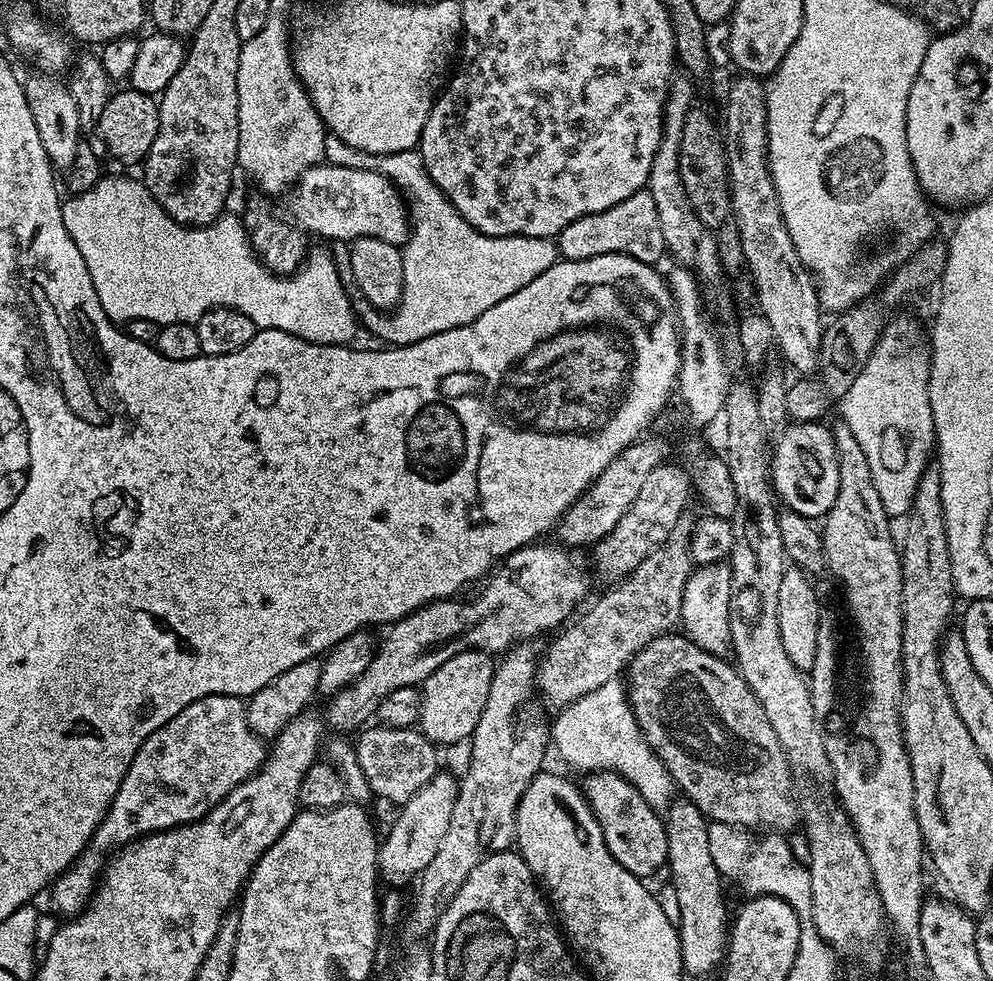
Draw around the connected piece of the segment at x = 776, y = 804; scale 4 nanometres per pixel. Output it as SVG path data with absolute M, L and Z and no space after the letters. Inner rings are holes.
M665 634L659 636L658 638L654 638L650 641L645 648L642 650L638 650L637 654L626 667L626 677L628 676L628 680L626 679L626 691L628 694L628 704L632 707L632 713L634 714L634 718L636 719L636 725L640 728L640 733L644 735L644 741L650 746L650 750L658 757L661 762L666 766L666 770L669 774L672 775L673 785L677 789L680 788L683 795L687 798L691 804L694 806L698 806L698 810L701 812L703 816L705 816L709 821L715 822L716 824L726 824L726 825L736 825L739 828L747 829L747 830L755 830L754 828L766 828L762 830L771 830L773 833L781 833L788 834L792 827L797 827L798 824L798 800L794 795L794 781L792 779L792 772L788 768L788 759L786 758L786 754L782 750L782 746L778 742L778 734L774 734L774 726L770 726L770 718L766 718L766 710L762 710L762 706L758 702L758 698L753 694L750 690L750 686L747 682L740 676L739 671L727 659L721 658L719 656L715 656L714 654L710 654L706 650L702 650L700 647L696 645L692 640L688 639L687 636L683 634Z

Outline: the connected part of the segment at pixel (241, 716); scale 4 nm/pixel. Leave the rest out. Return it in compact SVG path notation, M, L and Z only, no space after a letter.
M239 696L198 698L190 702L186 710L174 714L174 718L166 722L166 726L154 730L154 734L150 734L146 742L142 742L138 754L134 754L122 778L118 794L114 794L104 821L92 835L90 846L85 847L80 857L61 876L57 876L51 885L52 904L61 917L77 916L87 908L106 863L106 854L115 852L141 836L149 836L151 832L165 832L167 828L179 828L182 824L192 824L202 819L212 807L222 802L222 798L226 798L226 794L230 794L230 790L234 790L260 770L266 759L266 744L250 730L245 707L245 701Z

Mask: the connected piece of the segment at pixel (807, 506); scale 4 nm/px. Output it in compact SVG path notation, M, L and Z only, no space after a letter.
M823 423L787 425L785 432L770 448L770 485L779 503L807 518L827 516L838 498L838 458L831 427Z

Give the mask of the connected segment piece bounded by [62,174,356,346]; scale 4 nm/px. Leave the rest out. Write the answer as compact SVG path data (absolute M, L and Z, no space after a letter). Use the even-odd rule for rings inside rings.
M108 174L101 175L90 190L69 195L62 204L62 222L66 222L66 230L74 238L86 270L90 270L102 310L113 322L149 320L157 326L195 324L210 310L233 308L246 314L257 329L286 330L286 334L294 334L306 342L351 345L356 336L356 316L348 301L350 292L343 288L330 252L309 251L304 263L291 276L277 276L256 256L243 219L228 215L221 214L213 224L203 226L179 224L158 206L139 179Z

